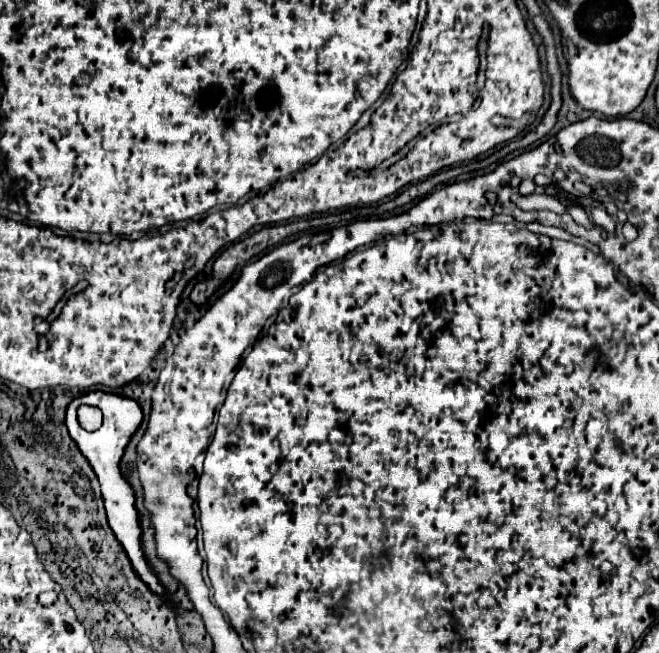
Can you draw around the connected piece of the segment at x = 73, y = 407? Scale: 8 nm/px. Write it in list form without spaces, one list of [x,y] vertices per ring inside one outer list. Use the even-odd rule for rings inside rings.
[[[89,392],[89,394],[83,394],[79,398],[75,398],[69,406],[67,406],[67,428],[69,428],[69,434],[71,438],[77,442],[81,454],[89,460],[89,464],[93,466],[97,478],[99,478],[99,484],[101,484],[101,494],[103,494],[103,500],[105,500],[105,510],[107,510],[107,520],[109,520],[109,526],[113,530],[113,534],[117,536],[119,544],[123,546],[123,550],[127,552],[127,558],[131,562],[131,566],[135,568],[137,576],[147,584],[147,588],[157,594],[169,608],[171,608],[171,600],[167,596],[167,590],[165,586],[159,582],[157,574],[153,572],[151,564],[147,562],[147,556],[145,556],[145,550],[143,550],[143,542],[141,542],[141,522],[139,522],[139,514],[137,514],[137,508],[135,508],[135,492],[131,488],[131,484],[123,478],[121,474],[121,468],[119,468],[119,462],[121,462],[121,456],[131,440],[131,436],[137,432],[139,424],[143,422],[143,412],[141,412],[141,406],[131,400],[131,398],[125,398],[125,396],[117,396],[117,394],[107,394],[107,392]],[[81,404],[87,404],[87,406],[97,406],[101,408],[103,412],[103,426],[95,432],[87,432],[79,426],[79,420],[77,420],[77,410]]]

